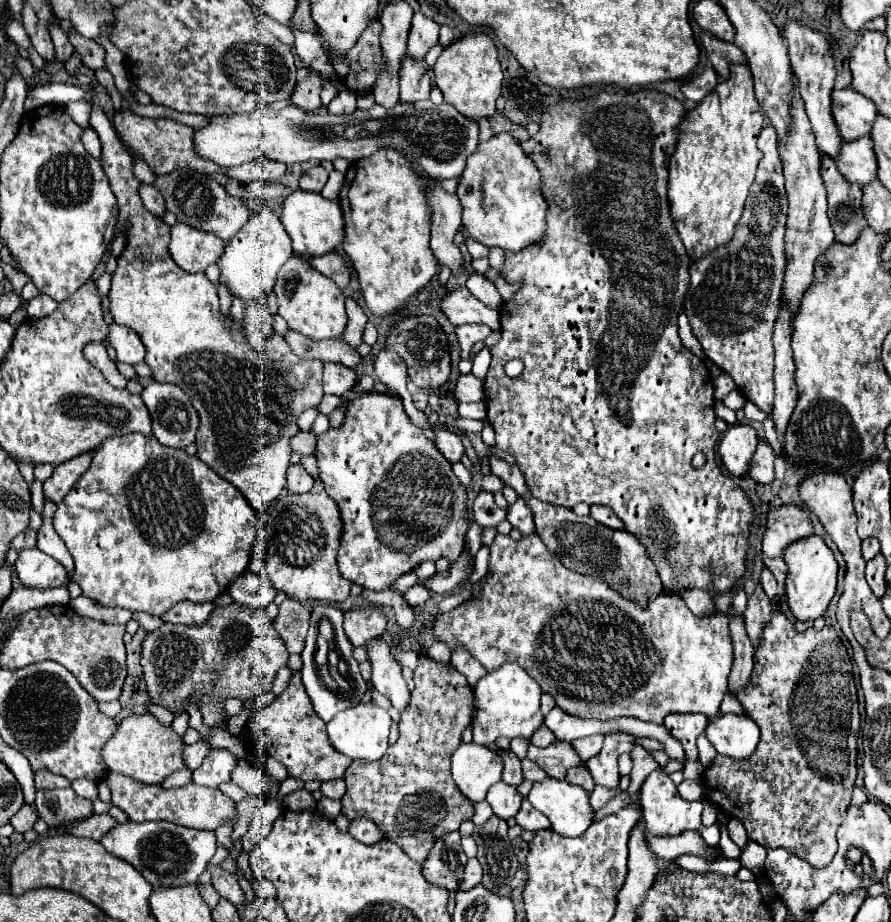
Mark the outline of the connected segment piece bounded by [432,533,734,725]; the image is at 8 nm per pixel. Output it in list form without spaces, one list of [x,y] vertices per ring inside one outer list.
[[[498,533],[490,545],[488,575],[480,595],[448,613],[436,615],[432,635],[446,643],[450,651],[464,647],[486,671],[494,671],[508,661],[518,663],[540,683],[542,693],[554,697],[556,707],[568,711],[568,715],[600,721],[636,717],[660,725],[668,713],[702,713],[712,717],[728,691],[734,657],[724,613],[696,617],[682,599],[664,593],[650,595],[648,605],[640,607],[636,601],[624,599],[602,579],[566,569],[536,533],[520,541]]]

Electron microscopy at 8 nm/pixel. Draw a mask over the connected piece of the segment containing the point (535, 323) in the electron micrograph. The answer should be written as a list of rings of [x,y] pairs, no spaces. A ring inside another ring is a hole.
[[[656,89],[616,91],[616,93],[600,91],[600,93],[596,93],[596,95],[588,97],[588,99],[582,99],[582,101],[558,101],[558,103],[554,103],[554,105],[550,105],[550,107],[546,107],[546,109],[542,111],[540,129],[538,129],[538,133],[532,137],[532,139],[536,141],[536,145],[534,145],[534,149],[532,149],[532,153],[530,153],[530,159],[536,163],[536,167],[538,167],[538,171],[540,171],[540,175],[542,175],[542,195],[548,199],[548,215],[546,215],[548,229],[546,229],[544,239],[542,239],[540,243],[534,243],[532,247],[526,247],[524,251],[516,251],[516,253],[504,251],[504,257],[506,257],[506,259],[504,259],[504,267],[502,267],[500,275],[502,275],[508,283],[518,283],[518,281],[520,281],[520,283],[522,283],[522,289],[518,289],[518,291],[516,291],[508,301],[504,301],[502,307],[500,307],[502,337],[500,337],[500,341],[490,349],[492,361],[490,361],[490,369],[488,369],[488,373],[486,373],[486,379],[484,379],[484,401],[486,401],[486,407],[488,407],[488,421],[490,421],[490,425],[492,425],[494,431],[496,431],[496,447],[502,449],[502,451],[508,451],[508,453],[516,459],[516,465],[518,465],[520,471],[524,473],[526,483],[528,483],[528,487],[530,487],[530,493],[532,493],[536,499],[542,499],[542,501],[546,501],[546,503],[550,503],[550,505],[560,505],[560,507],[566,507],[566,509],[572,509],[572,507],[578,505],[578,503],[586,503],[586,505],[598,503],[598,505],[612,507],[612,511],[624,521],[626,529],[628,529],[632,535],[636,535],[638,539],[644,537],[642,545],[646,547],[648,557],[654,561],[654,565],[656,565],[656,569],[658,569],[658,575],[660,575],[660,579],[662,579],[664,589],[680,591],[680,589],[684,589],[684,587],[698,587],[698,589],[706,589],[706,591],[712,589],[712,591],[724,593],[724,591],[732,589],[734,585],[738,585],[740,577],[742,577],[744,571],[746,571],[744,559],[746,559],[746,551],[748,551],[748,527],[750,527],[750,523],[752,523],[754,513],[752,513],[752,505],[750,505],[750,499],[746,497],[746,493],[744,493],[728,475],[724,475],[722,469],[720,469],[718,463],[716,463],[714,449],[716,449],[716,443],[718,443],[720,433],[718,433],[716,427],[714,427],[716,417],[714,417],[714,409],[712,409],[712,405],[714,405],[714,387],[712,387],[712,379],[710,379],[710,375],[708,375],[706,365],[704,365],[696,355],[692,355],[692,353],[680,343],[680,337],[678,337],[678,313],[682,311],[684,295],[686,295],[688,283],[690,283],[690,273],[688,273],[690,257],[688,257],[688,253],[686,253],[684,243],[680,243],[678,231],[676,231],[674,221],[672,221],[672,217],[670,217],[670,205],[668,205],[668,201],[664,201],[664,191],[666,191],[666,187],[668,187],[668,159],[670,159],[670,155],[672,155],[674,147],[676,147],[676,131],[674,131],[674,129],[676,129],[676,125],[682,123],[684,113],[686,113],[686,111],[684,111],[684,107],[682,107],[682,103],[680,103],[678,99],[674,99],[674,97],[670,97],[670,95],[662,93],[662,91],[656,91]],[[510,359],[520,359],[520,361],[524,363],[524,371],[522,371],[522,375],[516,377],[516,379],[508,377],[508,375],[504,373],[504,365],[506,365]],[[698,451],[702,451],[702,453],[706,455],[706,463],[704,463],[700,469],[692,467],[692,457],[694,457]]]

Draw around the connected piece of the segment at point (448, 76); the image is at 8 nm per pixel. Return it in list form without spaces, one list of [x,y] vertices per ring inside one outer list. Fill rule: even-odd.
[[[478,33],[478,35],[466,35],[458,39],[454,45],[448,45],[434,65],[434,83],[442,91],[444,103],[456,107],[456,111],[460,111],[460,115],[464,115],[466,119],[472,119],[472,121],[480,121],[482,117],[490,119],[496,113],[496,99],[500,97],[500,87],[502,87],[502,69],[498,63],[498,49],[492,43],[492,39],[484,33]]]

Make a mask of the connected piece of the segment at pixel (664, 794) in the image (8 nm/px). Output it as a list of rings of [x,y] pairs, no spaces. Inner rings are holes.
[[[656,769],[652,771],[642,787],[640,787],[640,795],[638,795],[638,803],[642,807],[642,817],[644,817],[644,825],[646,831],[652,835],[680,835],[682,831],[693,830],[700,833],[707,845],[715,846],[720,841],[720,825],[714,823],[710,827],[704,827],[700,823],[700,815],[702,815],[702,803],[700,801],[684,801],[678,795],[676,785],[672,783],[670,775],[666,775],[664,771]]]

